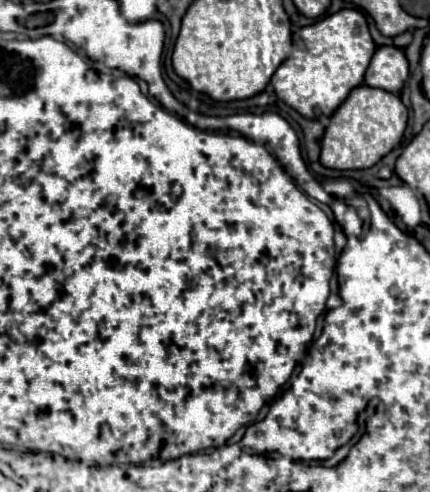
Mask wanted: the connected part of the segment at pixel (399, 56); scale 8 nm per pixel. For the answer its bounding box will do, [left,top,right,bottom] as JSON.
[365,47,409,93]

